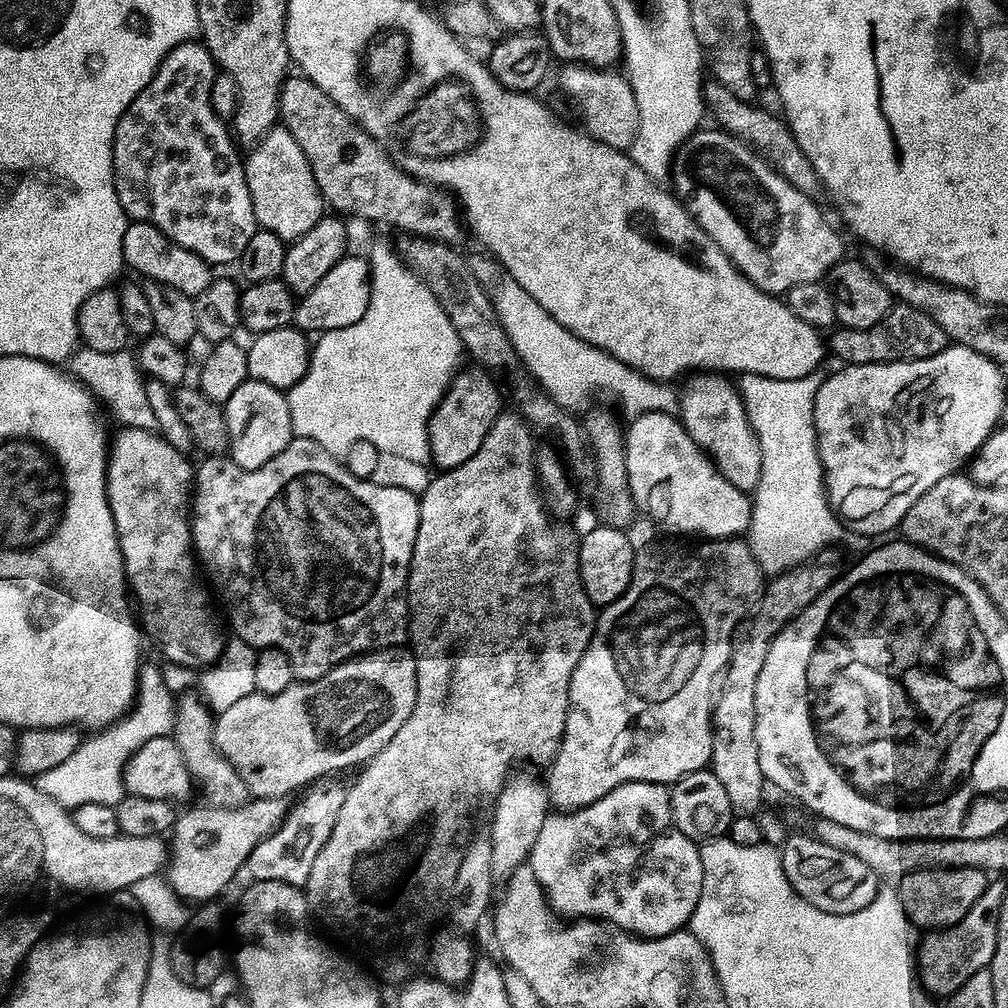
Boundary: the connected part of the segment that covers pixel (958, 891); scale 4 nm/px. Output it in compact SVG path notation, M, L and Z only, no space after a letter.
M927 868L899 877L898 891L904 913L920 930L948 928L957 924L965 914L982 898L988 889L989 877L977 868Z

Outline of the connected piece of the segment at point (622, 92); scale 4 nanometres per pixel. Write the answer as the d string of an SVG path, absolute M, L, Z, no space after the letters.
M565 63L561 68L564 69L560 72L560 88L576 103L583 131L606 146L631 149L640 115L627 75L607 68L591 68L589 64Z

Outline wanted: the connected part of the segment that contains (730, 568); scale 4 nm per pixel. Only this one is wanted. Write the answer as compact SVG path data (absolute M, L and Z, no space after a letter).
M733 538L730 540L704 540L703 542L696 542L693 548L687 548L687 543L676 542L680 544L648 544L644 549L635 553L632 561L632 577L628 583L628 588L624 593L618 597L613 604L603 605L602 611L599 613L596 629L592 635L592 640L586 646L586 650L582 654L582 658L578 662L578 666L574 666L574 674L570 678L570 690L568 691L568 713L566 714L566 730L560 739L560 748L556 751L556 757L553 758L552 763L547 765L546 772L548 772L548 780L546 779L546 787L548 790L548 802L553 809L562 812L571 812L574 808L585 808L590 806L590 802L598 802L598 798L602 798L606 794L610 794L610 790L614 790L623 784L629 784L635 780L645 780L651 784L663 784L671 786L676 781L681 780L686 774L691 772L705 771L712 762L712 705L714 703L714 693L718 688L718 681L721 679L724 667L728 665L728 659L732 653L732 637L736 635L736 629L740 627L742 621L757 607L758 601L766 587L765 573L761 572L760 564L756 560L756 556L752 553L752 548L749 546L747 539Z

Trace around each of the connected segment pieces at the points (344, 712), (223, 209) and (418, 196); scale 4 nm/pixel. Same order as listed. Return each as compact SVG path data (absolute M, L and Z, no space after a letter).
M400 646L382 648L373 650L367 654L361 654L351 660L345 660L343 664L335 664L329 672L322 674L322 678L318 678L317 680L296 680L290 686L286 686L286 690L282 690L282 694L271 696L270 694L253 691L248 696L238 699L238 702L227 707L224 712L219 713L215 717L214 742L216 743L216 749L232 763L234 770L242 776L242 782L246 782L249 793L253 797L278 798L279 796L283 796L288 798L291 797L291 792L297 791L296 793L299 793L301 790L307 789L309 786L331 777L328 776L331 772L340 772L343 768L353 767L352 769L355 769L357 766L363 766L368 761L373 760L382 750L382 746L386 746L386 742L390 742L390 738L394 738L394 734L398 734L398 726L402 726L402 722L406 722L406 718L410 718L410 710L414 710L415 701L415 656L412 655L411 651L405 650Z
M188 38L184 43L174 45L165 54L154 78L150 78L150 82L134 98L134 102L130 102L130 106L122 114L112 139L112 169L116 179L118 202L123 206L124 213L133 221L154 225L158 231L166 234L166 238L170 238L178 246L198 254L210 266L217 266L216 264L235 265L240 259L242 250L246 250L246 242L250 242L250 238L254 238L254 234L258 231L258 225L254 218L254 206L250 202L250 190L246 186L246 178L244 177L244 160L236 153L237 145L234 143L234 136L229 125L216 113L212 105L212 87L216 79L218 79L218 65L212 59L208 47L203 42Z
M292 74L285 79L280 87L279 119L283 127L294 134L298 146L302 146L302 154L306 154L310 162L320 195L333 213L389 224L392 228L401 228L404 234L439 240L449 246L459 245L459 240L466 236L457 201L435 184L425 184L403 172L388 157L384 147L359 128L307 76Z

